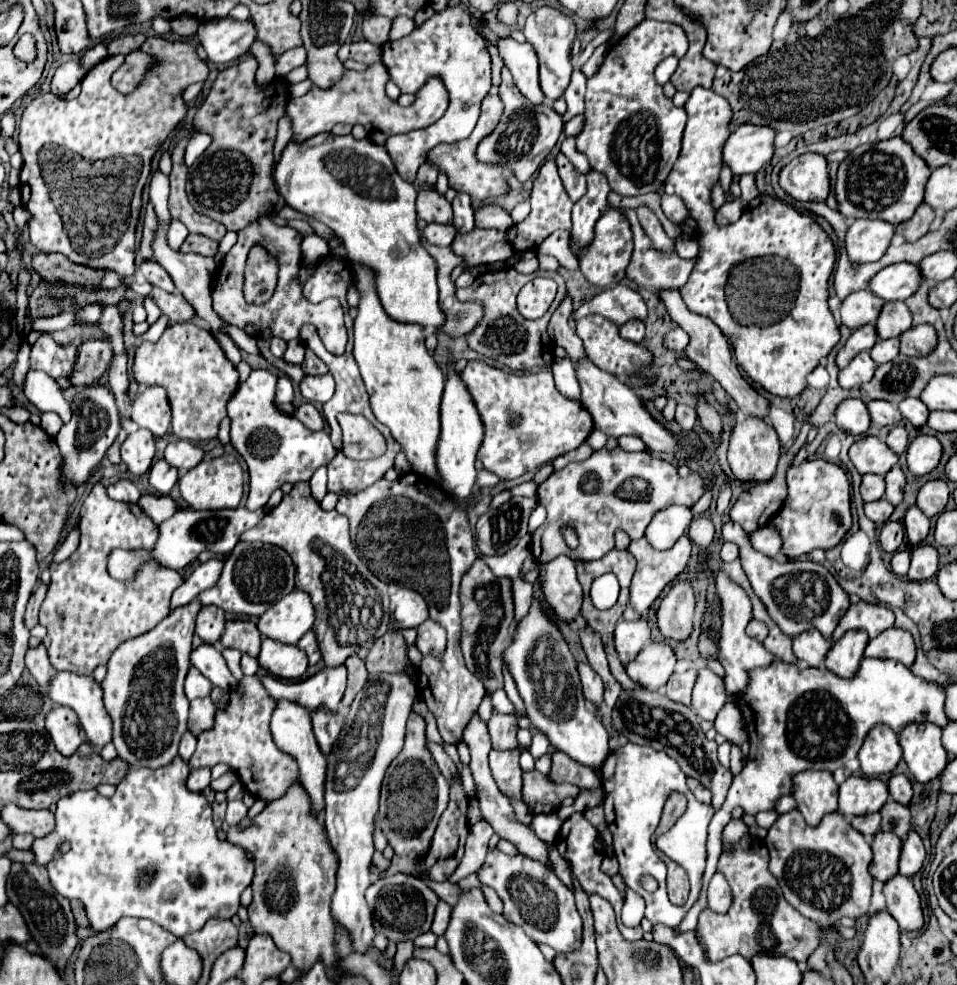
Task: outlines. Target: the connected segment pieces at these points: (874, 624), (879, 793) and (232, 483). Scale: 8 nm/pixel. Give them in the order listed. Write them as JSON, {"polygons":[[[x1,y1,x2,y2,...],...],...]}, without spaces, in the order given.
{"polygons":[[[861,600,857,604,851,604,845,616,839,620,833,632,833,640,837,642,847,630,861,630,861,628,867,630,869,638,875,638,887,628,891,628,893,622,895,622,895,614,887,606,869,604]],[[849,776,839,786,839,812,845,816,879,812,889,798,889,788,879,778]],[[225,454,221,458,205,458,195,468,187,470,181,480,183,500,195,510,221,510,235,508,243,498,243,468,233,454]]]}

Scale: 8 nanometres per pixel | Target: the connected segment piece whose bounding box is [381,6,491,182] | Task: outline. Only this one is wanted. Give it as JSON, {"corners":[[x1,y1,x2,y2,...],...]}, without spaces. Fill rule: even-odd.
{"corners":[[449,6,435,12,429,20,425,20,419,28,415,28,409,36,399,38,395,42,385,42,381,46,381,60,387,66,391,80,401,88,402,93,417,94,419,88,429,78,441,78,443,86,451,96,451,104,443,118,435,124,413,130,409,134,397,134,387,138,385,148,391,154,391,160,399,172,399,176,407,182,413,182,419,166,425,162,427,152,441,142,459,142,467,138,477,120,481,100,489,94,491,88,491,56,489,42,481,38,481,34,473,28,471,16,461,6]]}

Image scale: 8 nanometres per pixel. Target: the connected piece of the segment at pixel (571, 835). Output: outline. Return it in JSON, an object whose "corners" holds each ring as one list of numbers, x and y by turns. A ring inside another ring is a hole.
{"corners":[[573,814,571,818,567,818,561,830,563,830,563,832,561,832,561,834,557,836,557,840,555,840,555,848,557,848,559,854,565,856,565,860,571,864,571,870,573,870,575,878,579,880,581,888,585,890,585,894,589,894,589,896,591,896,591,894,599,894,599,896,603,896,605,900,609,900,611,906,615,908,617,922,619,922,619,930,621,930,623,938,625,938,627,942,637,942,637,940,641,940,641,938,643,938,641,926,637,926,637,928,627,928,625,924,621,924,623,898,621,898,619,890,615,888,615,884,611,882,611,878,609,878,605,872,601,872,601,862,603,862,603,858,605,858,605,852,603,852,603,842,601,842,599,832,583,818,583,814],[563,850,565,850,565,854,563,854]]}

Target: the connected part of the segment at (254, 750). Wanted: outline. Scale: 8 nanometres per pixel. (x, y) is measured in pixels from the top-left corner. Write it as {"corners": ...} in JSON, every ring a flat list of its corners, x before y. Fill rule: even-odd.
{"corners":[[243,676,241,694,231,694,231,706,225,712,217,712,215,728,203,732,197,738,197,750,189,760,191,770,201,766,213,768,219,762,227,762,239,774,243,786,257,798,271,802,281,798,299,778,299,768,291,756,279,752,271,738,269,720,275,710,275,700,263,690,259,676]]}

